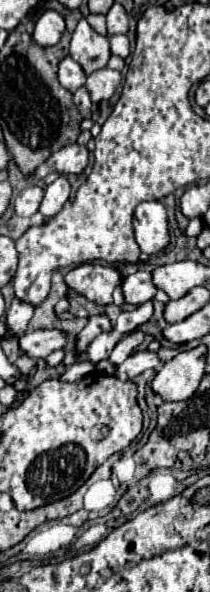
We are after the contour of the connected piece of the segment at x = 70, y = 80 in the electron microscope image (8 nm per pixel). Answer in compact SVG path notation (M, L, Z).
M65 57L61 63L59 63L59 83L67 89L67 91L77 91L79 87L83 87L85 85L85 79L87 79L87 75L85 75L85 71L83 71L83 67L77 63L77 61L73 61L71 57Z

